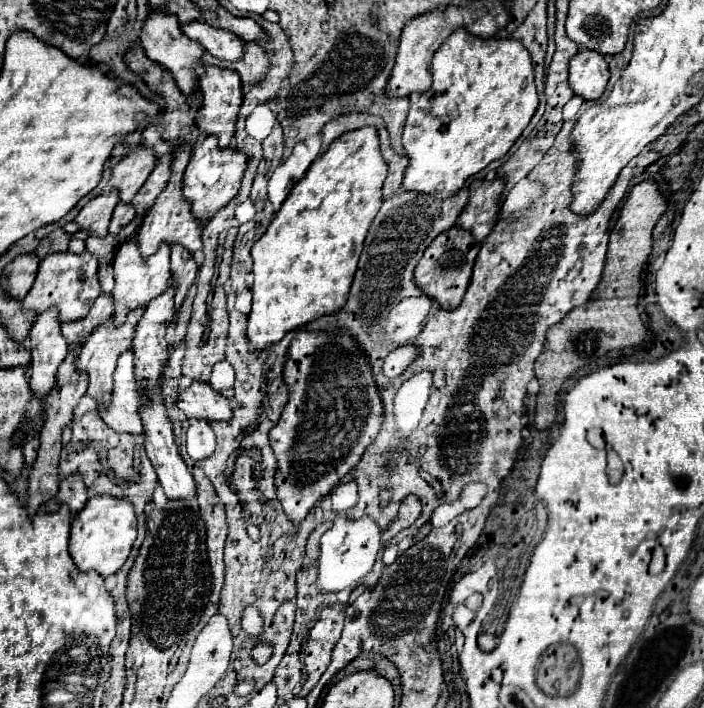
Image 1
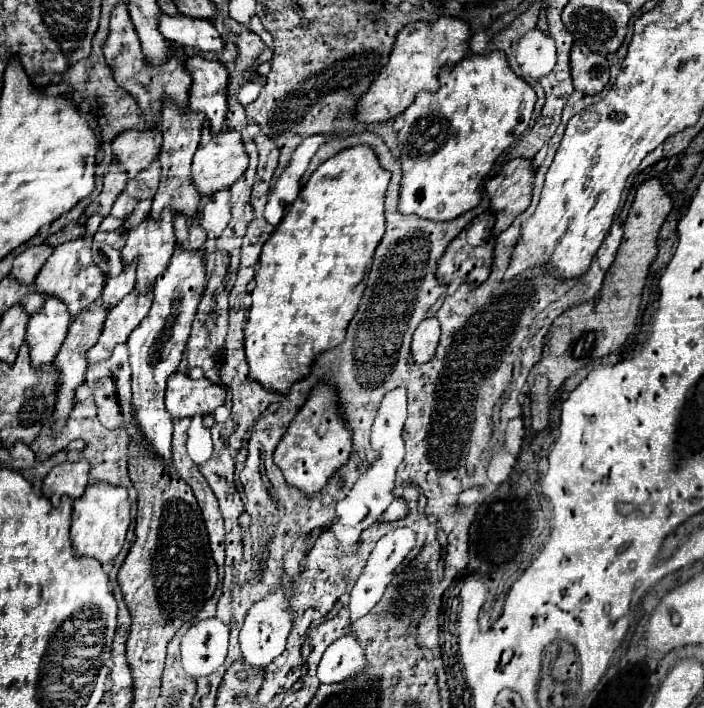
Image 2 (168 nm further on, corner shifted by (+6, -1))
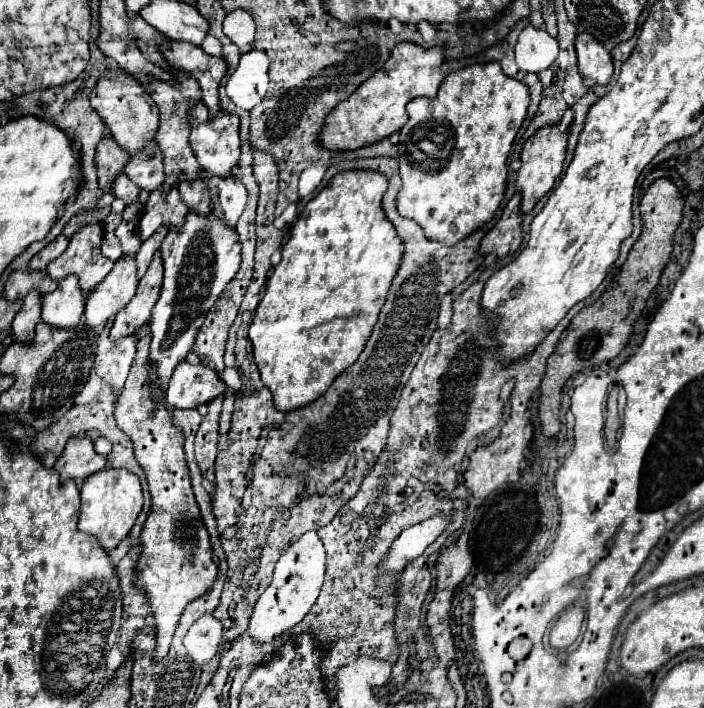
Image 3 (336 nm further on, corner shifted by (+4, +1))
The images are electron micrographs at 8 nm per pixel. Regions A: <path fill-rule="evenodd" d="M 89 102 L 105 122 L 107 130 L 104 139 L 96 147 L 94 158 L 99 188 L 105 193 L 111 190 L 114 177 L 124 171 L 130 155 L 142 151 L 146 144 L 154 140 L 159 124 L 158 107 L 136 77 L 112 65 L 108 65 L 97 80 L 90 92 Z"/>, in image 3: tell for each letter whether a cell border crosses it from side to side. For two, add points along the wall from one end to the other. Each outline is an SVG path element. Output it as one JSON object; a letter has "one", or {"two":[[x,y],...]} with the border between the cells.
{"A":{"two":[[107,132],[117,143],[129,155]]}}

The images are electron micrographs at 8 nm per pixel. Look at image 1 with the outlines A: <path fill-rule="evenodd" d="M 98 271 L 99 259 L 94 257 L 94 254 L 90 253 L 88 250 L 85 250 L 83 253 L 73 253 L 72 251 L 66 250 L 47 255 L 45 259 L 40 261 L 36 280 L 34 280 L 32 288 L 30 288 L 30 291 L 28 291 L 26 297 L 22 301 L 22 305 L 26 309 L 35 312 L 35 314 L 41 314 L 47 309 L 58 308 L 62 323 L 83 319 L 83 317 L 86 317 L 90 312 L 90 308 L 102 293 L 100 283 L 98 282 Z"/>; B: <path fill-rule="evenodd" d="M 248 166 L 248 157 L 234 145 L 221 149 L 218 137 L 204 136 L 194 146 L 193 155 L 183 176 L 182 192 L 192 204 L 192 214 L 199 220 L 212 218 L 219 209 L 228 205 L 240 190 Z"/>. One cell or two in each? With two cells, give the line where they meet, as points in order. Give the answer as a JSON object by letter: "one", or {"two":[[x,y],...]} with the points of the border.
{"A":"one","B":"one"}

